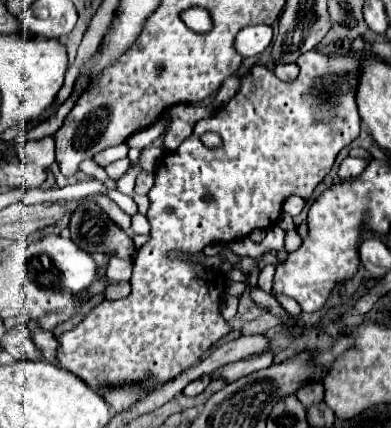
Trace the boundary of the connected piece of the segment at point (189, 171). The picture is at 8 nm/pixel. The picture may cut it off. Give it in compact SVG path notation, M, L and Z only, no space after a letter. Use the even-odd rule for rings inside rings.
M312 50L312 52L306 52L304 56L298 58L298 66L300 66L300 74L292 82L278 80L274 76L274 72L268 70L266 66L262 66L262 64L252 66L244 76L240 76L240 88L238 88L238 92L220 110L216 110L212 116L208 116L204 120L198 120L196 126L194 126L192 136L186 138L174 152L168 152L168 154L162 156L162 160L160 160L160 164L156 168L154 186L148 192L150 210L148 210L146 218L148 218L148 222L152 226L150 240L138 250L138 256L132 262L134 268L132 268L132 278L130 278L130 286L132 286L130 296L126 296L124 300L104 300L104 302L100 302L94 310L90 310L86 314L86 318L78 326L74 326L72 330L62 332L60 336L56 336L56 340L58 340L56 358L58 358L60 366L66 368L66 370L70 370L70 372L74 372L76 376L80 376L98 394L102 394L104 388L118 388L118 386L126 386L126 384L134 384L134 382L140 382L148 390L156 388L162 382L172 380L172 376L176 376L178 372L182 372L182 368L190 368L192 364L196 364L216 342L220 342L226 334L230 334L232 326L222 318L222 312L220 312L222 292L226 290L226 278L224 278L224 274L216 272L216 270L206 270L204 264L196 264L196 262L192 262L188 258L192 258L192 254L202 252L212 242L232 242L236 238L248 236L252 230L270 228L278 220L278 216L282 212L284 200L288 196L292 196L292 194L308 198L314 192L314 188L324 180L324 176L330 172L330 168L332 168L338 152L344 146L348 146L352 140L358 138L358 134L360 134L360 114L358 114L358 106L356 106L356 90L358 90L358 80L360 80L360 70L362 70L362 56L356 54L356 52L348 52L348 54L338 54L338 56L330 58L324 52L320 52L320 50ZM204 132L218 132L222 136L222 146L216 148L216 150L206 148L200 142L200 136ZM170 252L178 252L178 254L182 254L182 258L170 258L168 256Z

